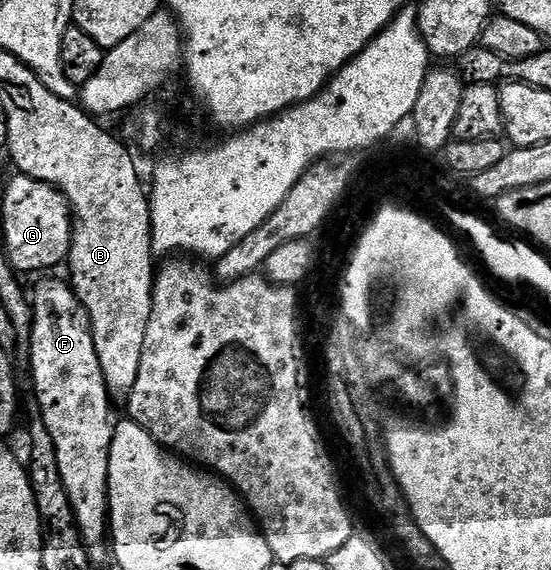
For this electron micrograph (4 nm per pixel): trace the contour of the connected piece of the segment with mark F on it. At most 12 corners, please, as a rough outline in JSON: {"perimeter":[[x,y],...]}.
{"perimeter":[[69,281],[32,290],[29,376],[88,548],[115,423]]}

